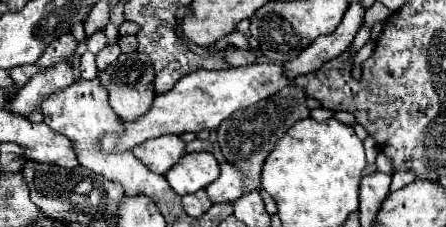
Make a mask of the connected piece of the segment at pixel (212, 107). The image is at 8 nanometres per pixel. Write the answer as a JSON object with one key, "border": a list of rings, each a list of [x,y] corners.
{"border":[[[261,63],[261,65],[245,65],[233,69],[207,71],[199,69],[179,79],[175,87],[163,95],[155,95],[155,101],[143,117],[135,121],[121,121],[123,133],[105,133],[99,139],[99,145],[107,153],[127,151],[135,145],[159,137],[159,135],[181,135],[181,133],[197,133],[201,129],[215,129],[223,119],[227,119],[233,111],[247,109],[253,103],[259,103],[279,89],[283,89],[289,81],[283,75],[283,67],[277,63]]]}

